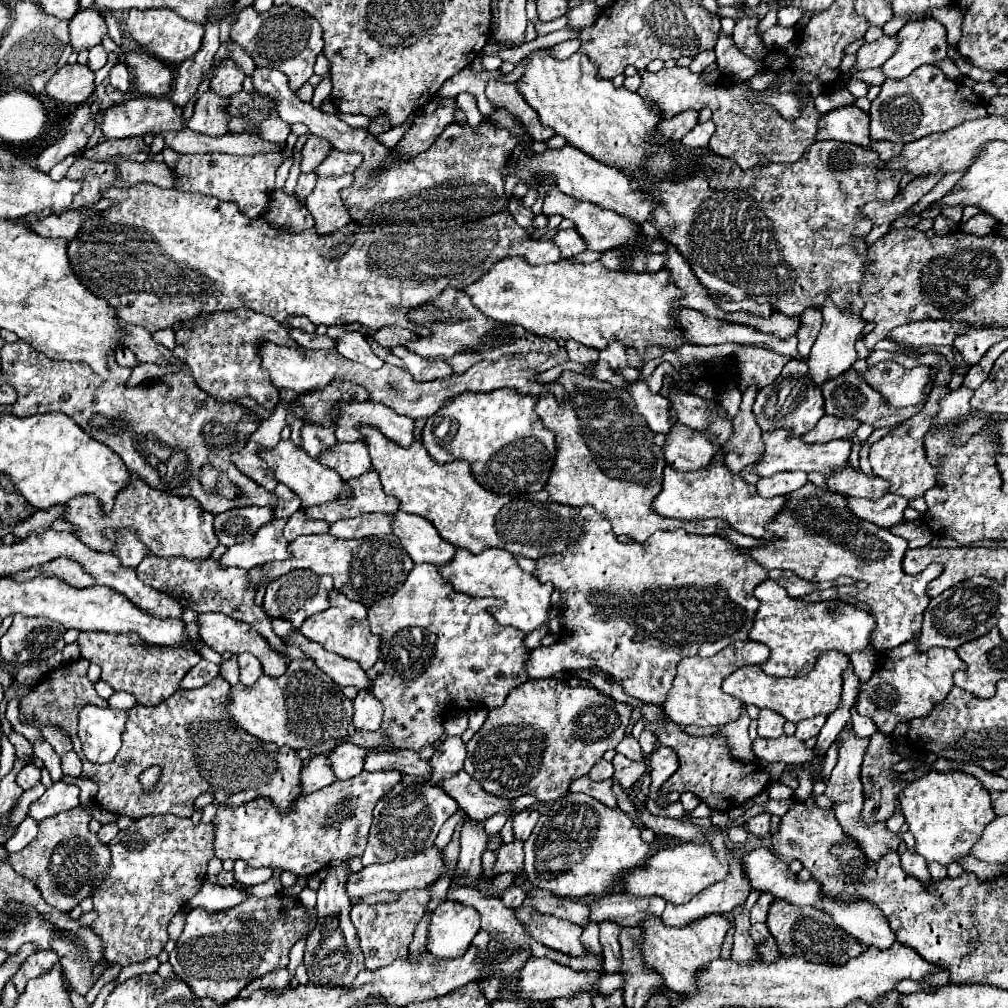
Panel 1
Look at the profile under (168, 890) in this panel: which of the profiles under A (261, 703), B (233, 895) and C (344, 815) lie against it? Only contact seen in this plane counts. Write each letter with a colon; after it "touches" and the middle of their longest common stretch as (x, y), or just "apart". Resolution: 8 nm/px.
A: apart
B: touches (197, 891)
C: touches (213, 838)

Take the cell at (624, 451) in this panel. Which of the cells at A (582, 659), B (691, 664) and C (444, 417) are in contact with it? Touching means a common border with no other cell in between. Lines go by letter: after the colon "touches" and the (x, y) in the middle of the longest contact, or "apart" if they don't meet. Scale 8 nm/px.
A: touches (602, 516)
B: apart
C: touches (554, 439)

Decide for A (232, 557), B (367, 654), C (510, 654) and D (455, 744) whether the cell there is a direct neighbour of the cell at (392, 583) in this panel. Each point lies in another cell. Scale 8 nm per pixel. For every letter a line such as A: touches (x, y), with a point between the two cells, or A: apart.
A: touches (275, 560)
B: touches (351, 599)
C: touches (396, 589)
D: apart

